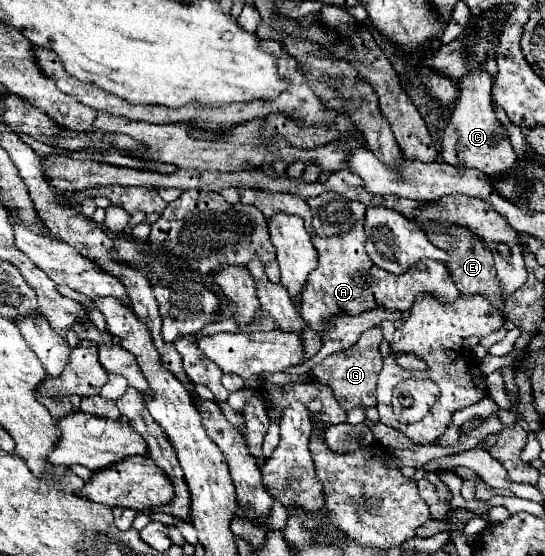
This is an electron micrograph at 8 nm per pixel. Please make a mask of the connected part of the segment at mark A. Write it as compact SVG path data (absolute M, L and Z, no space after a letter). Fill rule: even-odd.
M359 222L359 226L353 226L347 234L335 234L331 238L313 236L313 246L319 254L319 264L307 276L307 282L303 286L301 316L319 334L323 330L323 318L329 318L333 314L361 314L373 308L409 310L415 296L421 292L429 292L441 302L453 302L459 296L459 290L455 290L455 282L441 262L431 260L425 270L417 270L413 266L407 274L401 276L377 268L365 252L363 222Z

